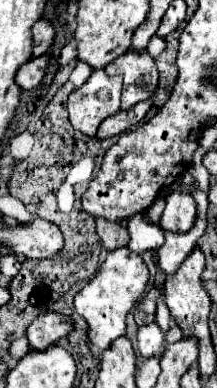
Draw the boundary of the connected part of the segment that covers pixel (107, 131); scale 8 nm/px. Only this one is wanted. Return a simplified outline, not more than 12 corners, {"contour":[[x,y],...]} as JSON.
{"contour":[[142,100],[130,110],[108,116],[98,138],[118,136],[136,126],[152,108]]}

